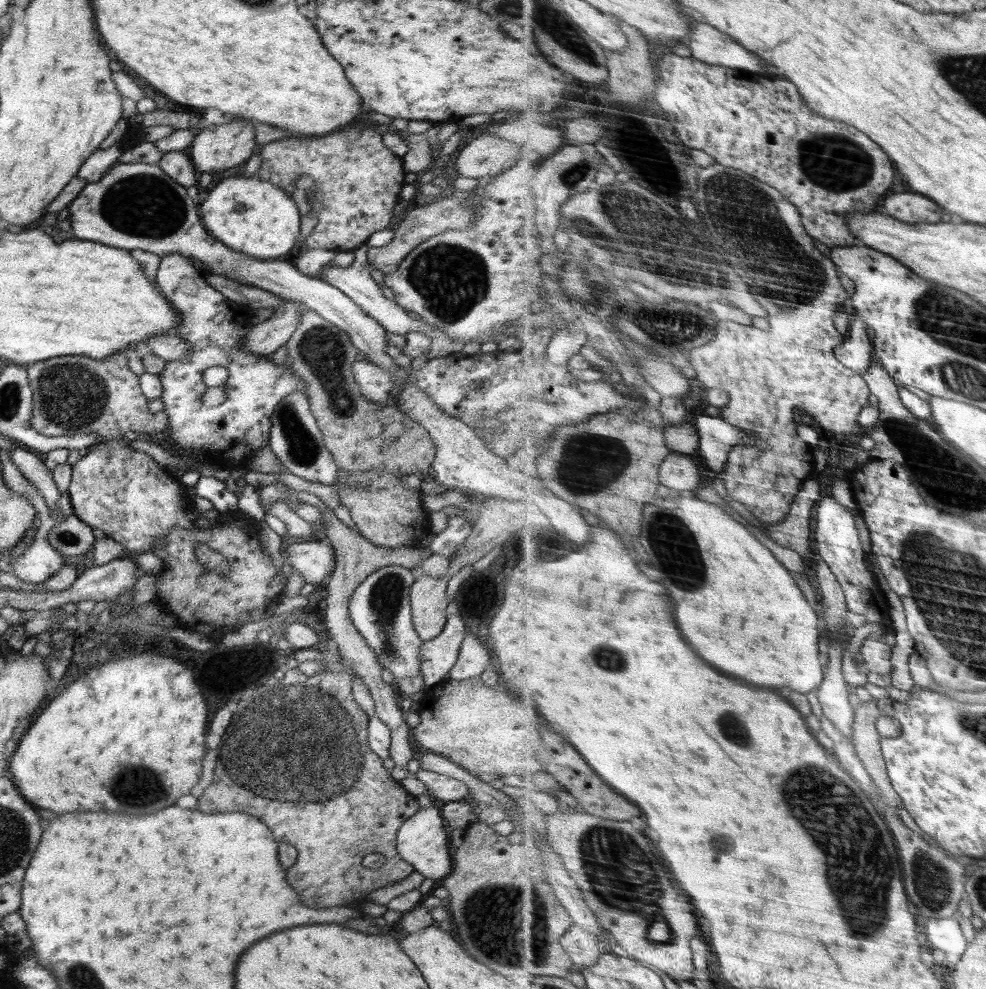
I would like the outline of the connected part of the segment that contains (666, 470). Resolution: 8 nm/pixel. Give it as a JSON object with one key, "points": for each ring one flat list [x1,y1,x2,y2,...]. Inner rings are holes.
{"points":[[674,453,668,456,666,463,662,466,661,481,673,493,680,490,695,491,702,482,702,474,696,460,692,460,690,455]]}

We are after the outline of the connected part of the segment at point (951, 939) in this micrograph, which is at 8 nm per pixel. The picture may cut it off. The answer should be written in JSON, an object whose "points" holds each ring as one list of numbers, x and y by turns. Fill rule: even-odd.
{"points":[[956,918,932,920,928,924,928,938,936,948,946,950,948,958,954,964,958,964,962,960,964,952,968,950,968,940,966,940,964,930]]}

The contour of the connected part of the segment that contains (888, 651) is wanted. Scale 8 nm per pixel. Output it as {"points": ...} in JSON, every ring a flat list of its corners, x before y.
{"points":[[870,635,862,647,865,669,882,676,893,676,893,650,895,647,886,644,885,637]]}

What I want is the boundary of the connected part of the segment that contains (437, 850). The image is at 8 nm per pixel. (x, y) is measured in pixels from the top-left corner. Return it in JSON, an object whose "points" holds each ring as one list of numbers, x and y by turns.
{"points":[[431,802,430,806,419,808,411,818,406,819,396,834,397,853,408,862,408,865,414,867,416,873,434,881,452,872,451,850,448,847,445,825,446,821,441,816,441,807]]}

